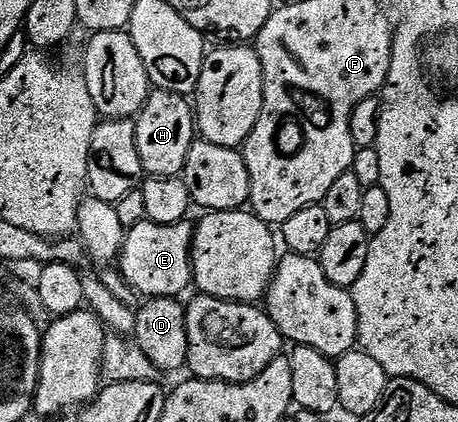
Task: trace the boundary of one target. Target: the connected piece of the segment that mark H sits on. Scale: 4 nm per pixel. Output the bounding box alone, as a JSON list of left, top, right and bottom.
[134,90,196,179]

